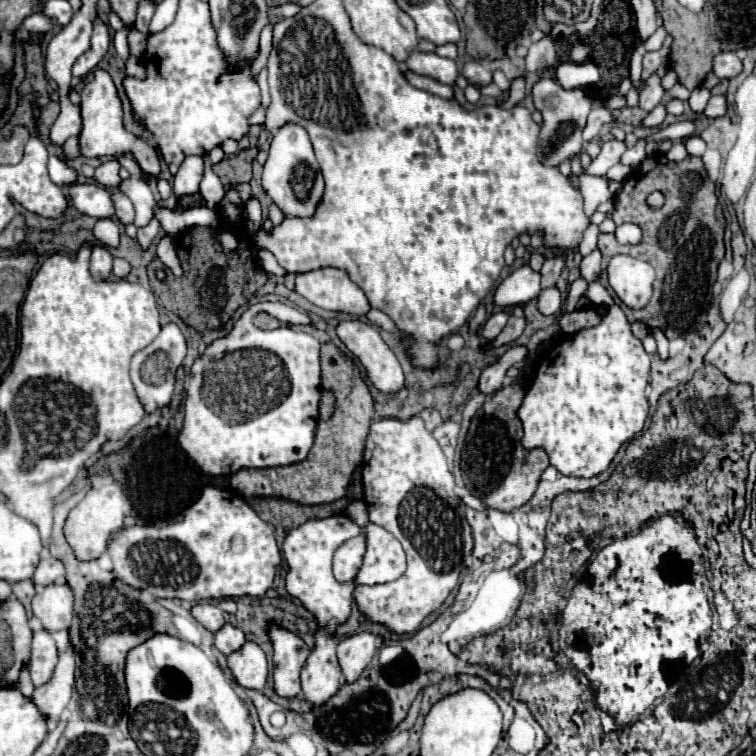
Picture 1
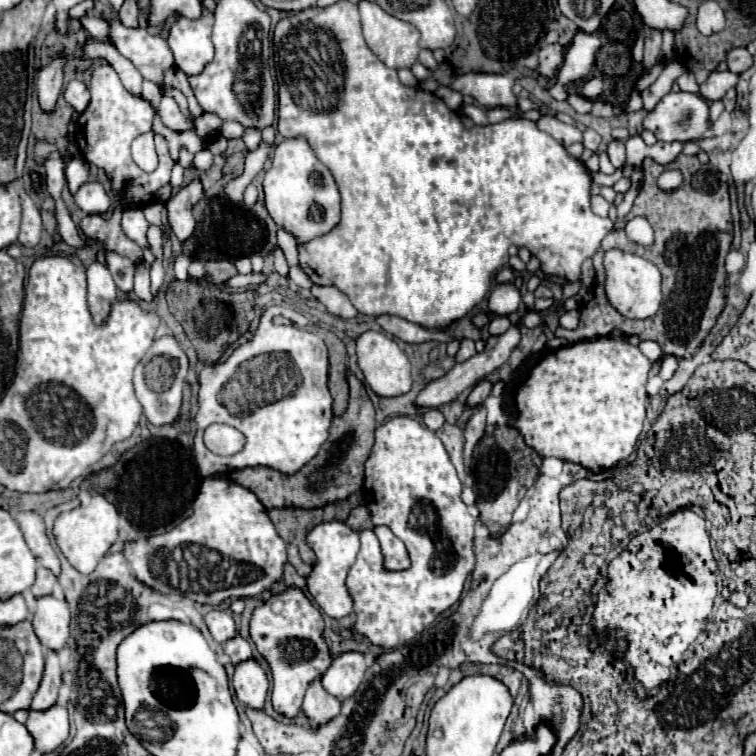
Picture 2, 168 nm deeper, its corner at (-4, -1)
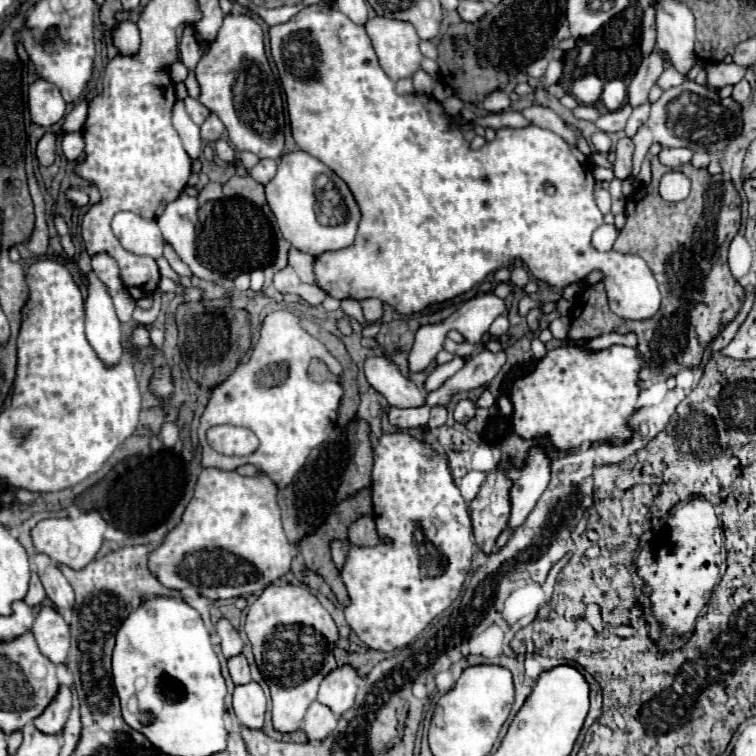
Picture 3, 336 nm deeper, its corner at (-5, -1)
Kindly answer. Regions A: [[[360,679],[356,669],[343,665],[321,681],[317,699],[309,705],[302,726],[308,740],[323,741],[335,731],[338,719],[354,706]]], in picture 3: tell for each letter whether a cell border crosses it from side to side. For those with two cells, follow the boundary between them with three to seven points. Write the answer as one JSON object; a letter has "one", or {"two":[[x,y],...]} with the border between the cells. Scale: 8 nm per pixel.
{"A":{"two":[[316,701],[318,700],[324,704],[338,718]]}}

